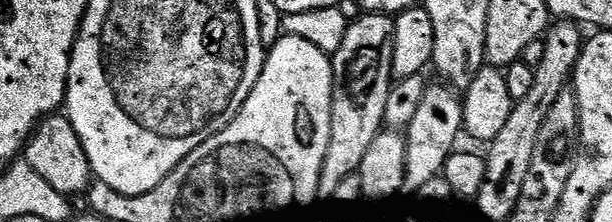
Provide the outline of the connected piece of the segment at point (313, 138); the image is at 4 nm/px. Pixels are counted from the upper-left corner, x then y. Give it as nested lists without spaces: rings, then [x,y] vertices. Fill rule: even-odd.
[[[282,33],[281,39],[268,47],[265,66],[247,100],[217,132],[210,133],[212,141],[239,137],[244,141],[259,141],[269,150],[281,150],[290,158],[292,170],[326,169],[325,157],[331,154],[333,144],[333,64],[330,55],[298,35]]]

